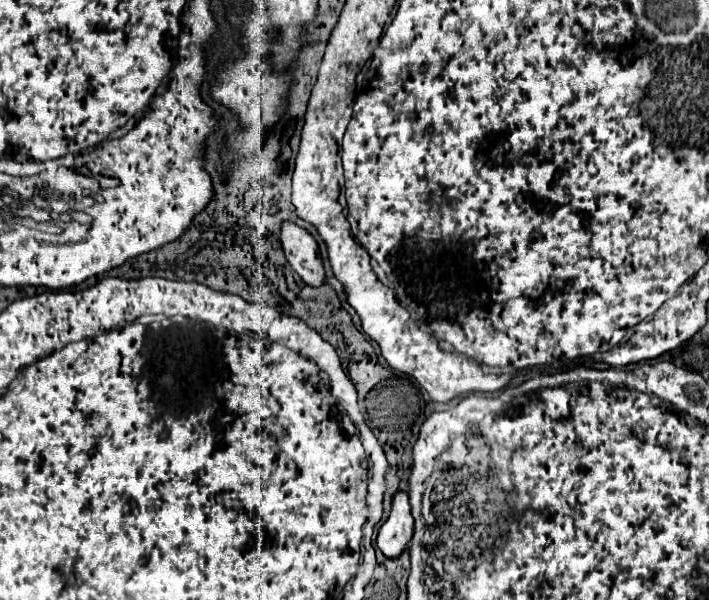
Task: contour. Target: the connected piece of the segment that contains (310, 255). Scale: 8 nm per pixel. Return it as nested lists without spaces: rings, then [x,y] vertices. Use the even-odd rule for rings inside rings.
[[[285,222],[281,228],[281,244],[287,262],[305,284],[317,288],[325,282],[325,268],[319,256],[319,246],[307,230],[291,222]]]

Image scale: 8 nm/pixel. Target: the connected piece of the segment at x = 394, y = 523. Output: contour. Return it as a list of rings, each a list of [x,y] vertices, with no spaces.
[[[405,492],[395,494],[389,520],[381,526],[377,536],[377,546],[387,558],[399,558],[413,536],[413,516],[411,504]]]

